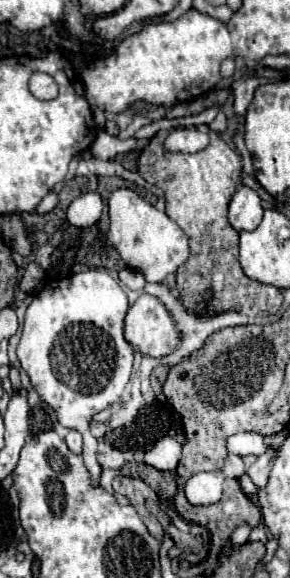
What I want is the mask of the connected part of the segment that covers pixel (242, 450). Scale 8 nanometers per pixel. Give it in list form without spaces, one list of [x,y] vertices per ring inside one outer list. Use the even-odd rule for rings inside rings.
[[[237,433],[233,437],[229,437],[227,441],[227,449],[233,455],[263,455],[265,453],[265,437],[257,435],[257,433]]]

